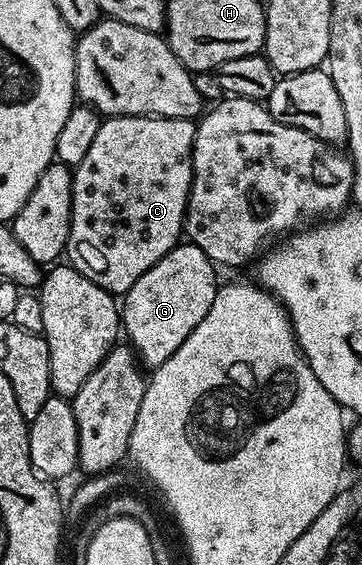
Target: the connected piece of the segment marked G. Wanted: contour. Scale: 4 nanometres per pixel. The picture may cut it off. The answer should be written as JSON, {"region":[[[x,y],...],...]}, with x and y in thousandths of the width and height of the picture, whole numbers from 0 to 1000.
{"region":[[[500,427],[481,441],[470,441],[470,448],[459,448],[459,455],[448,455],[448,462],[403,476],[403,483],[392,483],[392,490],[381,490],[381,497],[370,497],[354,515],[340,517],[337,586],[348,600],[354,593],[351,605],[401,651],[445,650],[497,616],[503,604],[514,604],[514,596],[536,589],[547,568],[558,568],[558,561],[580,554],[580,540],[591,540],[591,526],[602,513],[594,478],[599,480],[599,474],[586,460],[569,448],[558,448],[558,441],[547,441],[547,434],[525,427]]]}

